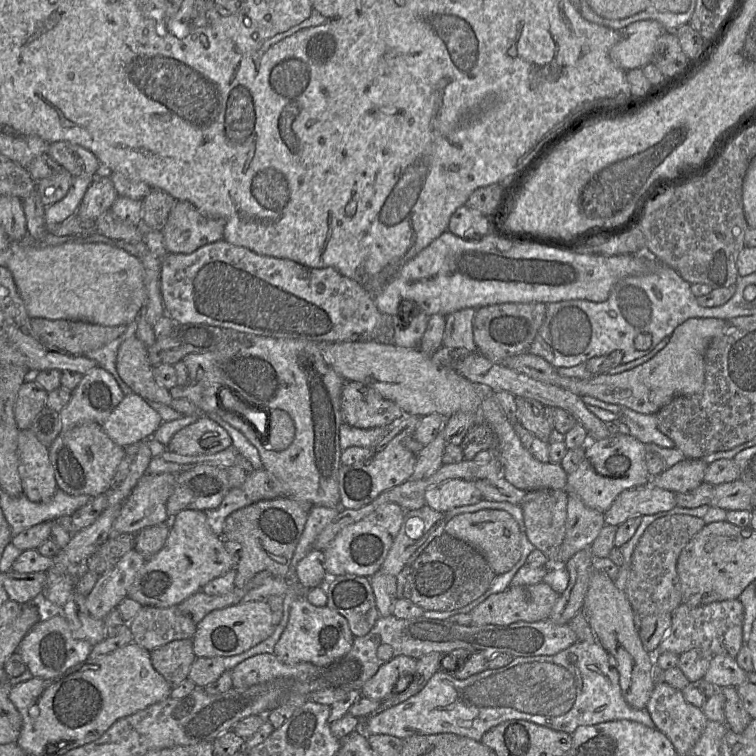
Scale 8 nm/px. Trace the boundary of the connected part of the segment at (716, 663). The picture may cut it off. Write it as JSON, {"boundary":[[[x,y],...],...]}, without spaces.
{"boundary":[[[721,654],[712,658],[703,678],[716,687],[738,687],[748,681],[748,673],[739,666],[735,657]]]}

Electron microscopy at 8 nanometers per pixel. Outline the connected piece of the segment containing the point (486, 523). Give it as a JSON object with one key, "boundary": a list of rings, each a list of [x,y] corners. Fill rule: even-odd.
{"boundary":[[[483,509],[458,514],[445,524],[444,532],[472,545],[484,556],[497,575],[510,571],[521,557],[521,532],[518,522],[504,510]]]}

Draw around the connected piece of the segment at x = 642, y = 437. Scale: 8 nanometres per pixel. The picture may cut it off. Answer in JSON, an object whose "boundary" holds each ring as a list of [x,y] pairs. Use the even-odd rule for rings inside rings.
{"boundary":[[[593,405],[587,407],[604,423],[619,420],[626,424],[629,434],[645,445],[652,443],[664,448],[675,448],[674,442],[658,429],[657,424],[651,417],[627,409],[623,409],[622,413],[613,413]]]}

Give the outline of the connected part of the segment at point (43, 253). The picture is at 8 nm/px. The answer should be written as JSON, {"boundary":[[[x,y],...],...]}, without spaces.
{"boundary":[[[28,231],[26,237],[19,241],[13,241],[13,243],[10,244],[10,248],[13,250],[13,255],[7,261],[6,267],[12,274],[19,295],[23,300],[26,312],[31,319],[64,319],[70,321],[83,321],[102,326],[127,326],[128,324],[135,321],[145,303],[146,288],[144,267],[137,257],[132,256],[121,248],[104,243],[62,243],[54,246],[40,245],[35,244],[35,241],[28,236]]]}

